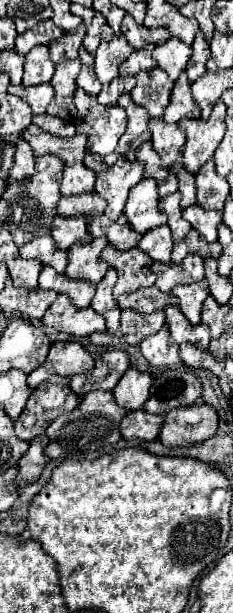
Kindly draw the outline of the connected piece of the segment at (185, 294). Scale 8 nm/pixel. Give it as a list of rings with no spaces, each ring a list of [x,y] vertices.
[[[201,280],[201,282],[193,282],[193,284],[177,284],[173,290],[171,290],[181,302],[181,310],[185,314],[185,318],[189,322],[201,322],[201,302],[207,298],[209,290],[207,290],[207,282]]]

